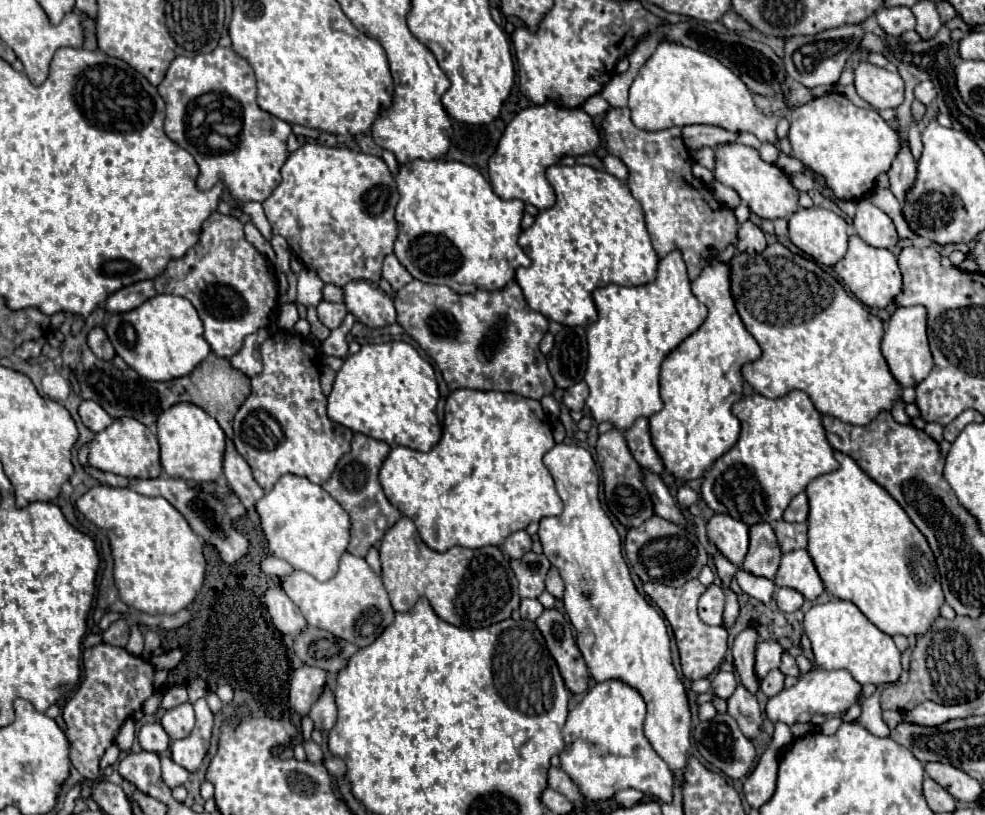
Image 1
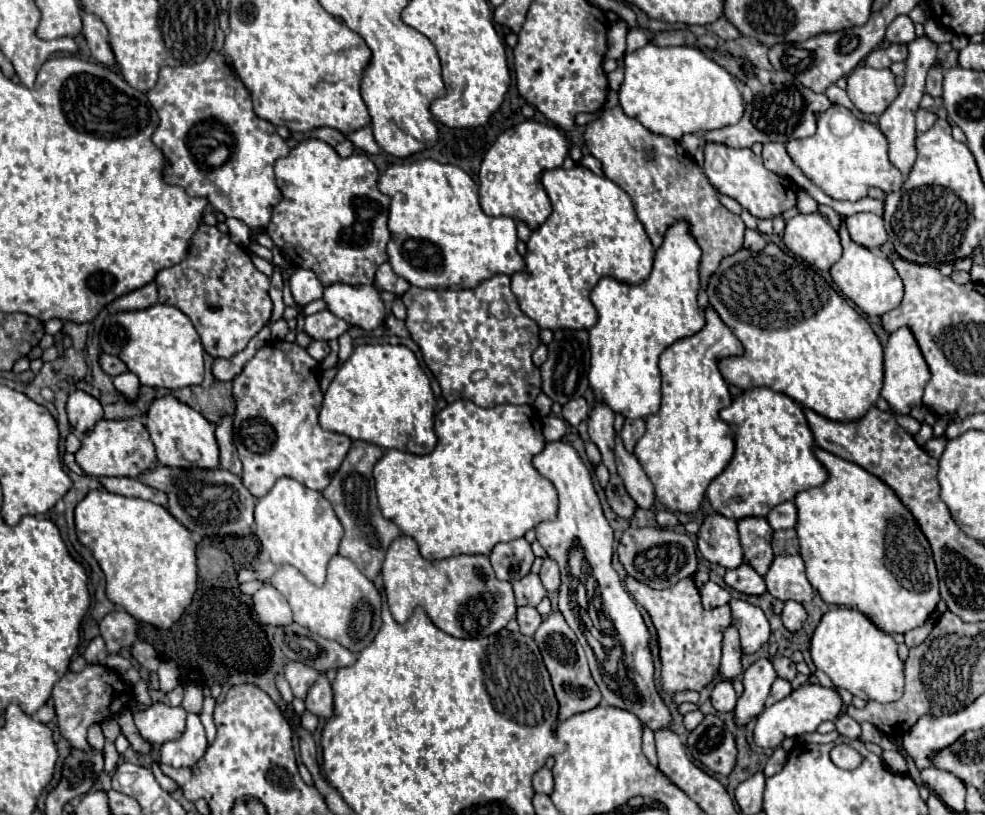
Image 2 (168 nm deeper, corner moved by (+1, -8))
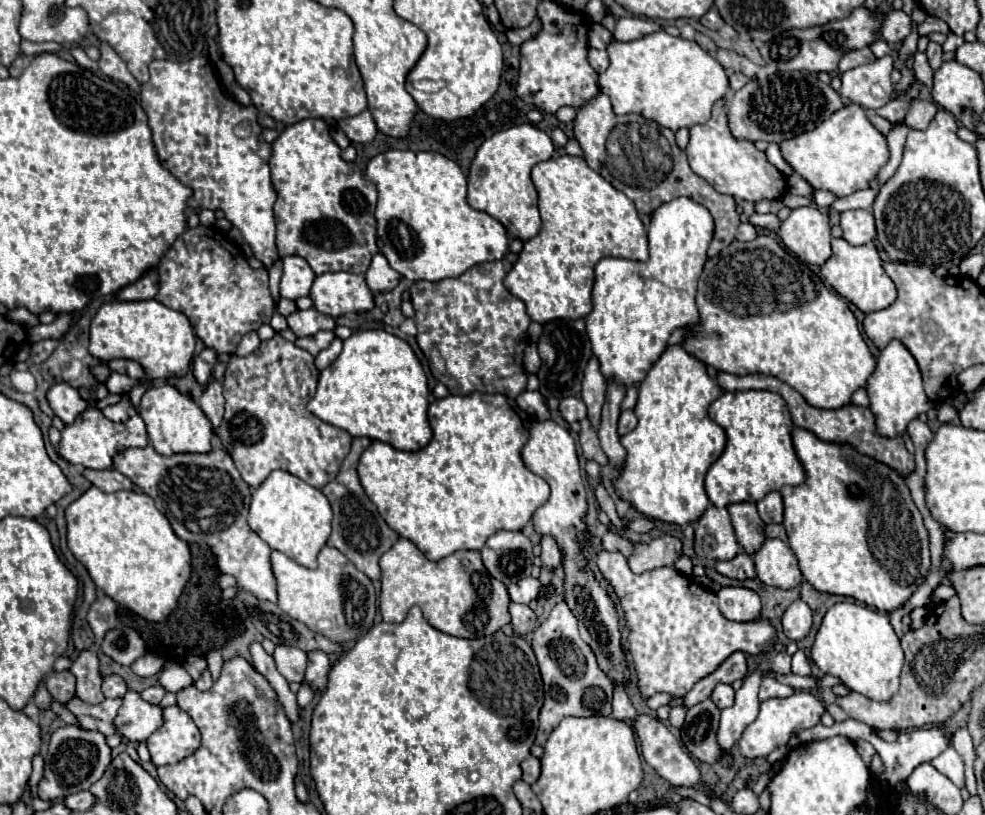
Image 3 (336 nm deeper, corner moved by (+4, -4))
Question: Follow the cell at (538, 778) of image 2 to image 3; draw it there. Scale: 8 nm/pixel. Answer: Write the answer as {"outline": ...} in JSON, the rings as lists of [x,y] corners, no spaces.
{"outline":[[[530,756],[520,766],[522,766],[522,780],[528,782],[528,784],[534,784],[538,780],[538,776],[540,776],[540,760]]]}

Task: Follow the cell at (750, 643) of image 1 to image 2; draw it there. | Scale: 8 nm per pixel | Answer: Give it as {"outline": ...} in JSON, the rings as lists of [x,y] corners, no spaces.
{"outline":[[[731,600],[731,618],[741,636],[741,650],[743,654],[757,652],[769,640],[769,622],[761,608],[745,602],[745,600]]]}

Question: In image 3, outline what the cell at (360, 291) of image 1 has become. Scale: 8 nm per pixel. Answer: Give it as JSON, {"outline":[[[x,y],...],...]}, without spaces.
{"outline":[[[326,272],[316,276],[310,288],[310,298],[318,312],[332,318],[374,308],[374,294],[364,276],[352,272]]]}

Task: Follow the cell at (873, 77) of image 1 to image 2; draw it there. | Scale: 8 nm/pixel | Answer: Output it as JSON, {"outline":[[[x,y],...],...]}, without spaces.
{"outline":[[[857,66],[847,76],[847,96],[863,114],[881,116],[897,98],[895,76],[891,70]]]}

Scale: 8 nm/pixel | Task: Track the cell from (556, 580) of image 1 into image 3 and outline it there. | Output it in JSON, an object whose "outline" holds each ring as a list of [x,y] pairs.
{"outline":[[[542,536],[540,546],[542,546],[542,554],[540,554],[542,566],[544,568],[558,568],[562,564],[562,552],[558,548],[558,542],[552,536]]]}

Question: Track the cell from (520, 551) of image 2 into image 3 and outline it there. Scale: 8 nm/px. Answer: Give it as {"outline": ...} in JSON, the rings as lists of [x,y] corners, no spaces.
{"outline":[[[498,530],[486,540],[480,554],[486,570],[506,586],[530,576],[534,566],[532,542],[522,532]]]}

